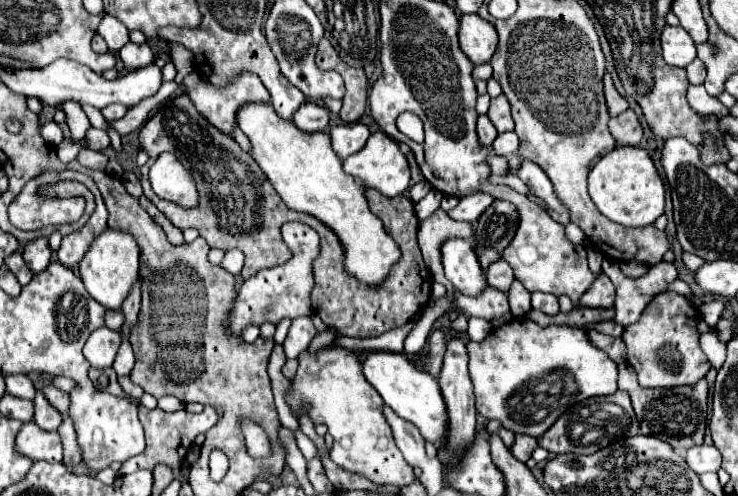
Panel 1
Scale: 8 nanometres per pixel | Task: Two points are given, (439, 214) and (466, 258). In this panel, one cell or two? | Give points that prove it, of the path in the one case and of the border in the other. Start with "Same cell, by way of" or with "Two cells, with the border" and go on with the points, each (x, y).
Two cells, with the border (455, 291), (455, 286), (447, 280), (444, 273), (442, 247), (445, 245), (445, 242), (453, 238), (462, 238), (470, 243), (474, 243)

